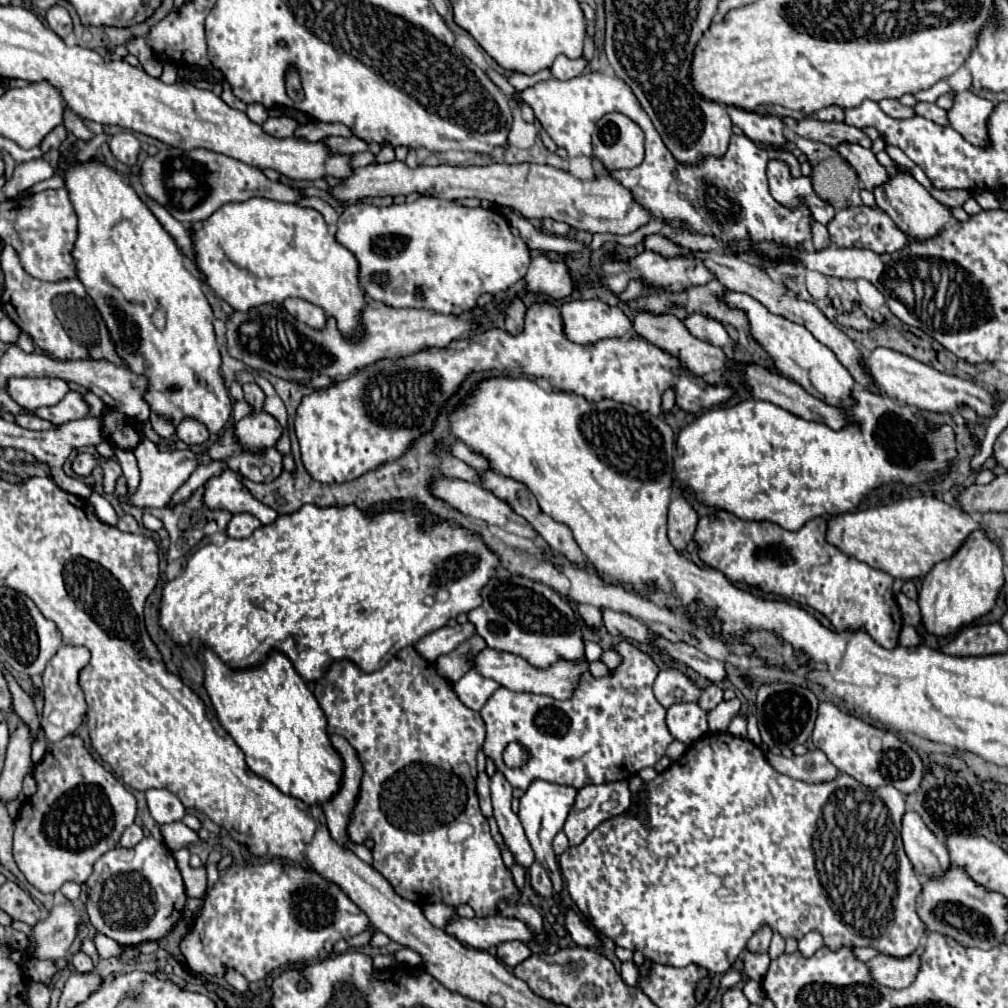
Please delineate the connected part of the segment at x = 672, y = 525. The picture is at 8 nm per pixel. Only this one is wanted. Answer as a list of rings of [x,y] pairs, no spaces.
[[[680,495],[670,501],[668,507],[668,539],[678,549],[684,551],[686,543],[694,537],[698,515],[692,505]]]

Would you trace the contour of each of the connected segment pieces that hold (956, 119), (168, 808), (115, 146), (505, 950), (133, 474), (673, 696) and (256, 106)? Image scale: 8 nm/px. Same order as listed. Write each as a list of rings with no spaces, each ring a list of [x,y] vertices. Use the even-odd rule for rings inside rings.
[[[956,91],[954,103],[948,109],[948,123],[972,145],[984,145],[988,141],[988,131],[984,121],[992,113],[992,101],[974,95],[972,91]]]
[[[148,789],[146,791],[146,803],[148,803],[150,815],[154,817],[154,821],[158,825],[180,821],[186,813],[180,799],[166,789]]]
[[[122,131],[122,133],[112,135],[110,151],[120,163],[132,167],[136,163],[136,159],[138,159],[138,153],[140,153],[140,141],[134,137],[134,133]]]
[[[506,941],[498,947],[498,959],[508,967],[516,967],[518,963],[526,961],[530,955],[532,955],[530,947],[522,941]]]
[[[115,449],[115,455],[126,478],[128,493],[135,492],[140,482],[140,472],[133,451]]]
[[[668,667],[662,669],[654,681],[654,695],[656,699],[668,709],[674,703],[688,703],[688,701],[698,701],[700,689],[698,685],[684,675],[680,669]]]
[[[250,103],[248,109],[246,109],[246,115],[248,115],[254,123],[258,123],[258,125],[262,125],[262,123],[268,119],[268,111],[266,111],[266,107],[260,105],[260,103]]]

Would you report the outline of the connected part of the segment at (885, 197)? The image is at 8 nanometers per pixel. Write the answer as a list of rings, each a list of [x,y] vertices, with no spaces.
[[[900,169],[892,173],[884,185],[874,187],[872,195],[876,199],[876,205],[884,209],[896,221],[896,225],[900,225],[900,229],[908,229],[908,233],[916,233],[916,239],[920,241],[926,241],[928,237],[936,237],[936,233],[940,233],[944,225],[952,219],[946,205],[936,201],[910,173]]]

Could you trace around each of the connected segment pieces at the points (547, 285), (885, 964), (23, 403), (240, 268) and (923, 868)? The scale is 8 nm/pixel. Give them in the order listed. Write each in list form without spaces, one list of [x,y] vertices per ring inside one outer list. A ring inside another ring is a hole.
[[[544,255],[532,259],[530,269],[526,273],[528,291],[538,295],[546,295],[548,299],[568,297],[574,289],[568,267],[562,261],[548,261]]]
[[[880,953],[868,961],[868,967],[872,969],[872,977],[876,977],[876,981],[880,981],[882,985],[904,989],[914,983],[920,971],[920,955],[912,953],[908,957],[892,957]]]
[[[14,377],[8,381],[8,395],[24,409],[56,405],[68,393],[68,383],[58,377]]]
[[[252,197],[242,203],[222,205],[208,219],[192,223],[188,233],[198,271],[206,277],[208,287],[234,311],[244,311],[262,303],[282,303],[288,297],[300,297],[320,305],[326,315],[336,317],[338,329],[346,337],[360,337],[360,309],[364,307],[364,291],[360,289],[356,277],[358,261],[332,235],[328,235],[328,225],[316,209]]]
[[[906,811],[902,815],[902,843],[904,851],[920,877],[940,875],[948,865],[948,849],[942,845],[934,833],[920,821],[916,811]]]

